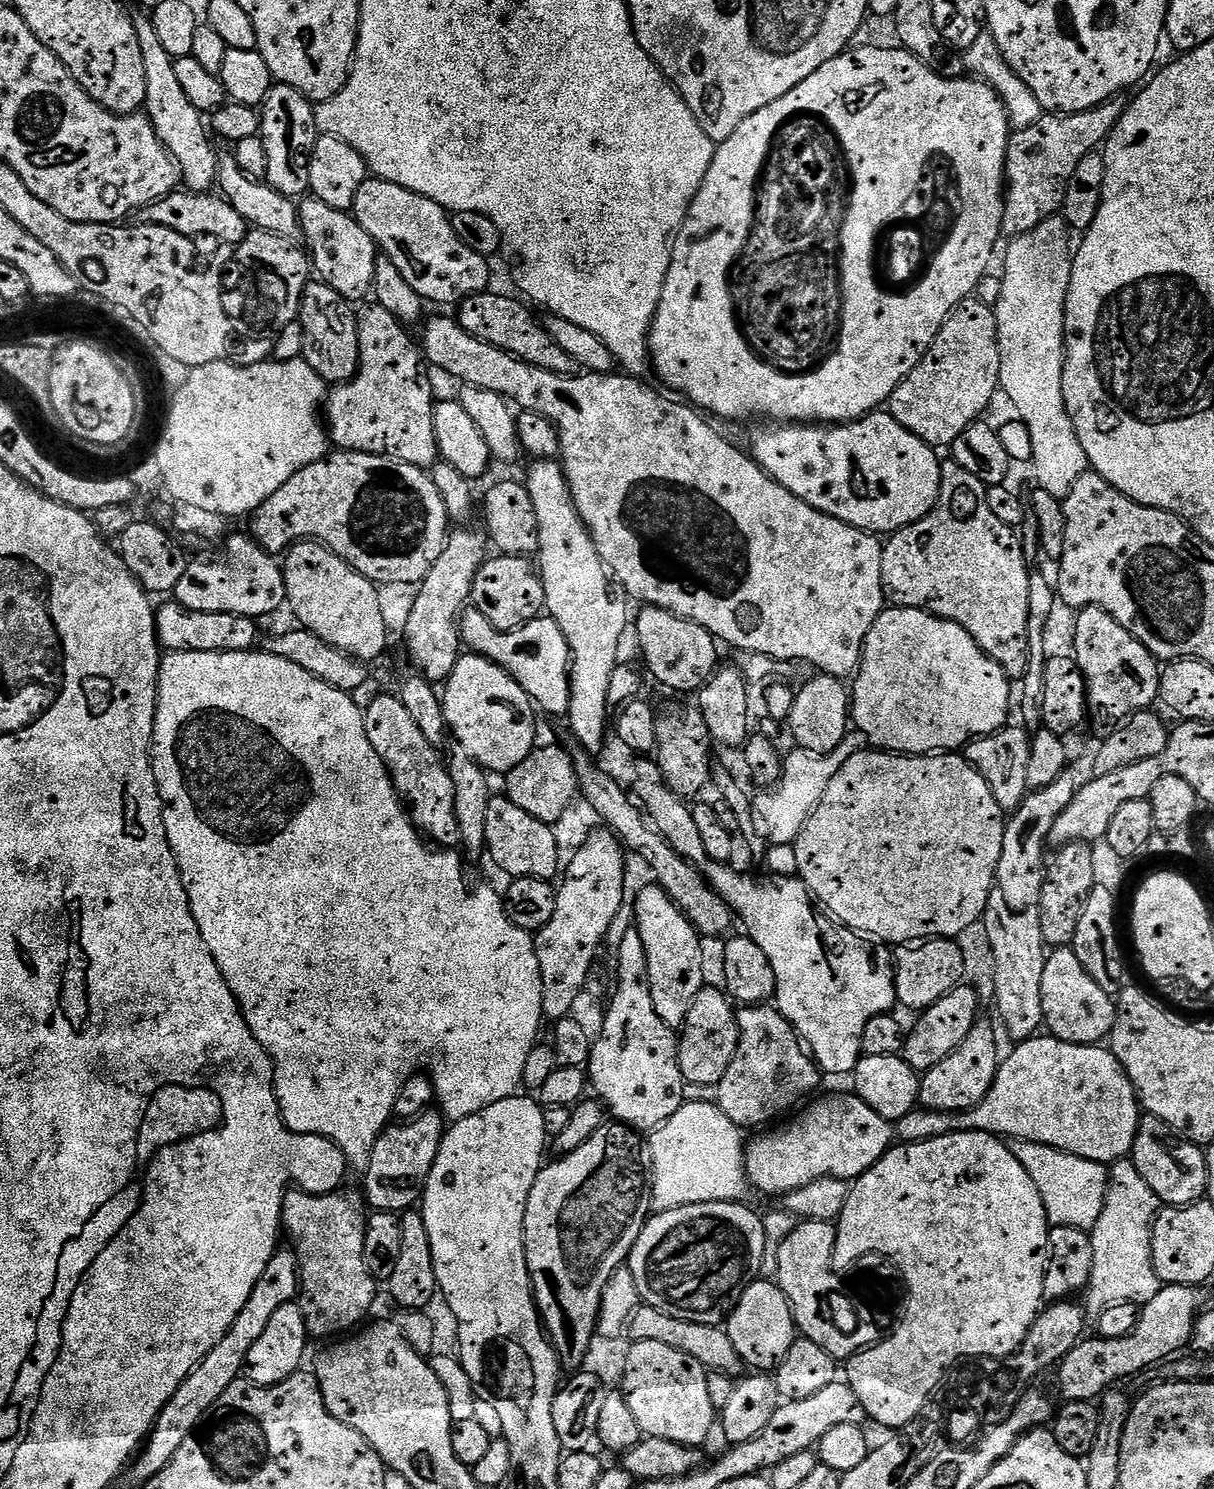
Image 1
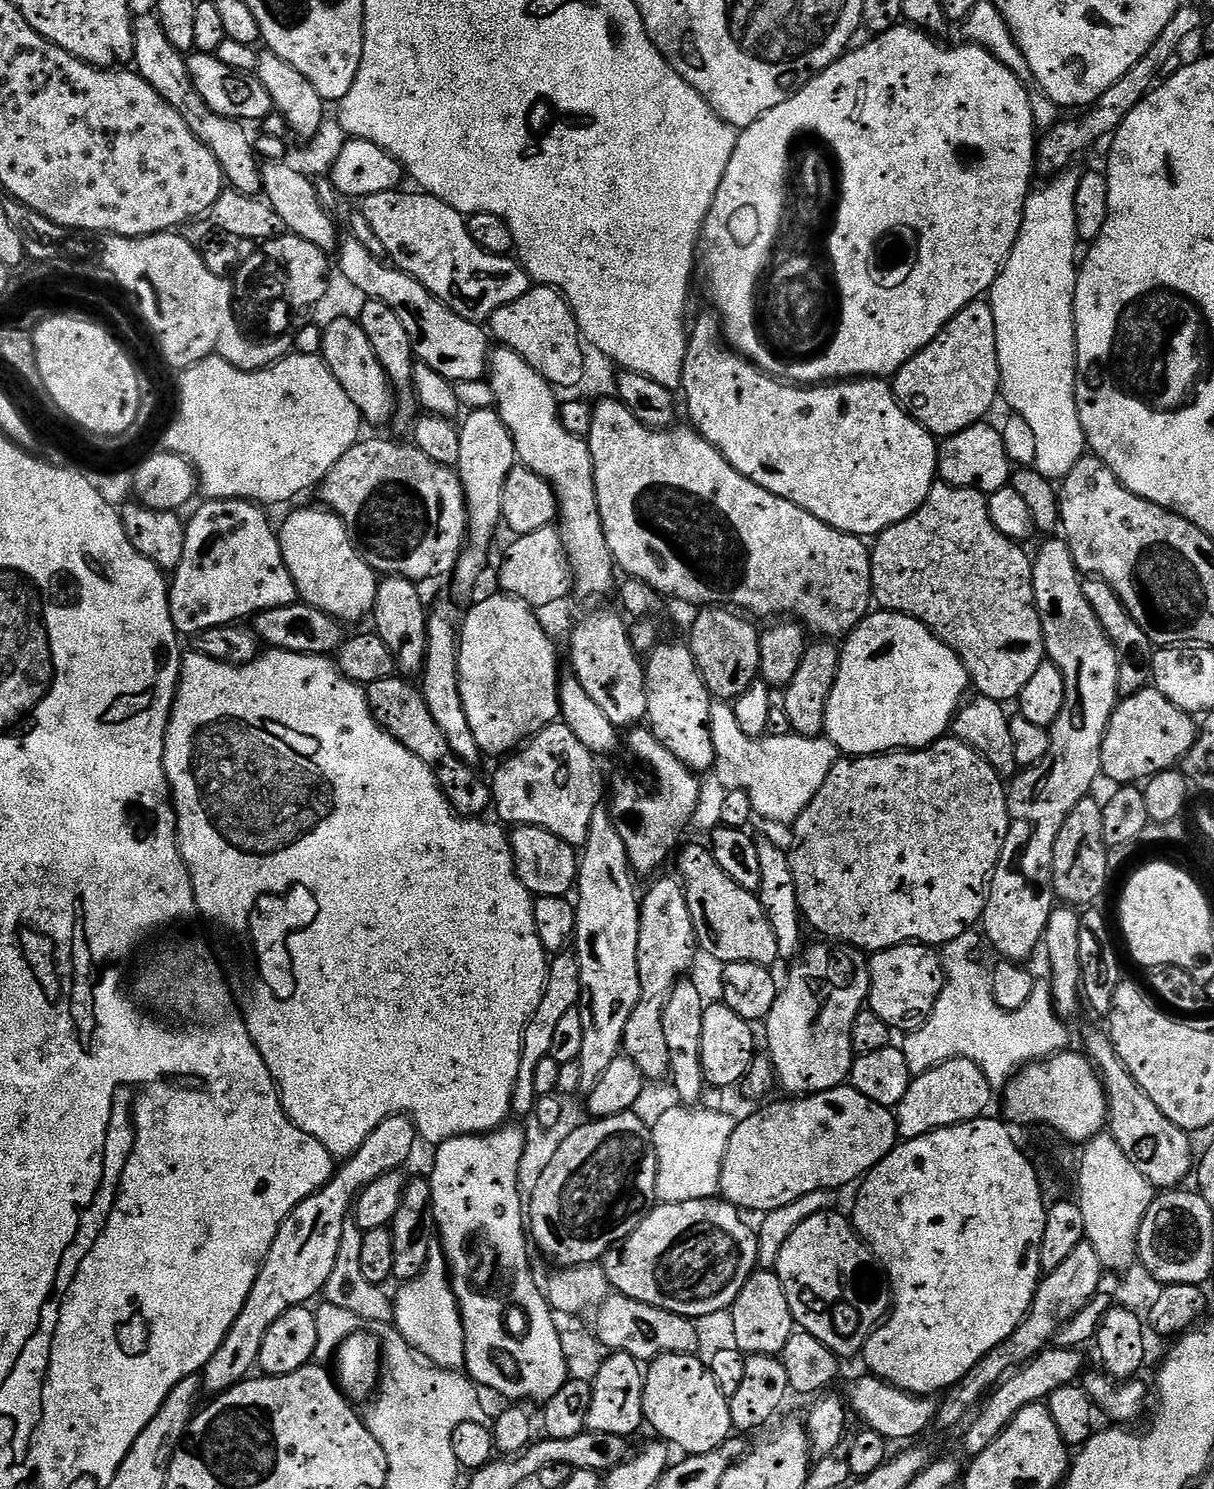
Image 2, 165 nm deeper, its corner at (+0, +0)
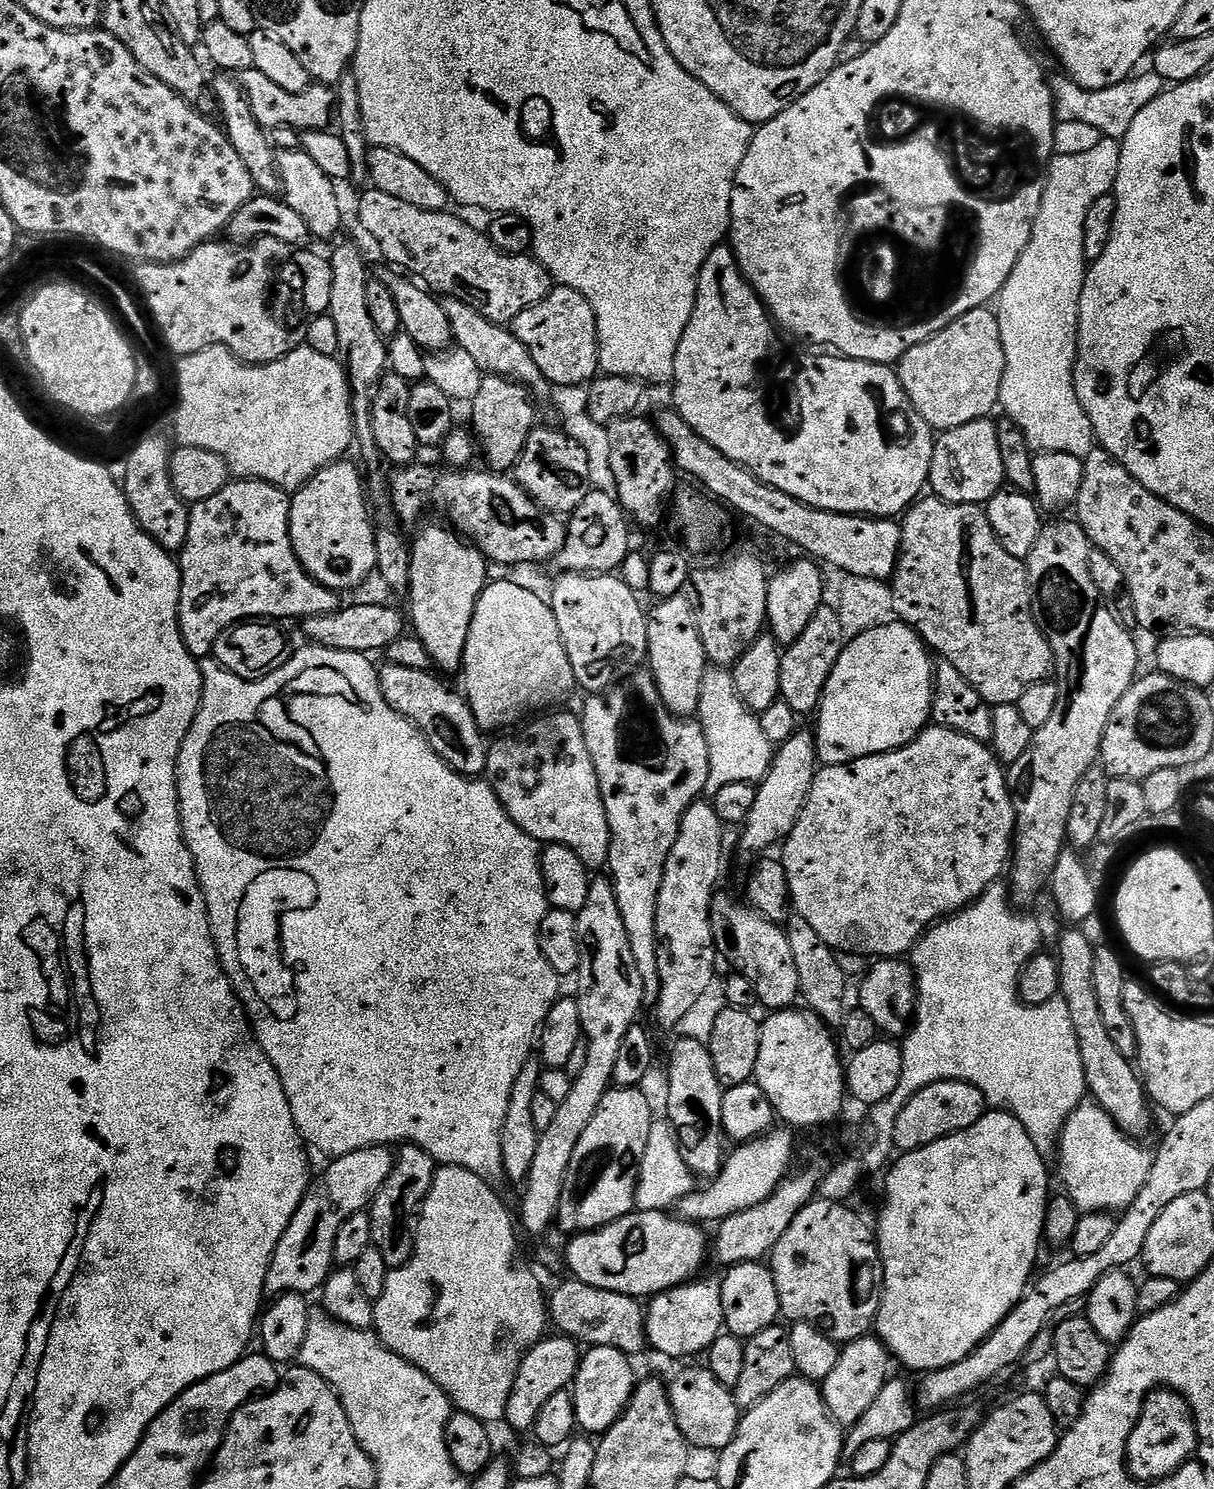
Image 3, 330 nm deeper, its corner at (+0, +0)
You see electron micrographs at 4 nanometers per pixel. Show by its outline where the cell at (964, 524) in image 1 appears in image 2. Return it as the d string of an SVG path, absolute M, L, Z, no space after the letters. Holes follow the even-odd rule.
M937 482L933 484L926 502L922 502L920 509L914 514L910 514L910 518L890 526L885 532L881 532L879 536L875 537L870 548L872 553L872 599L885 612L901 612L903 616L912 616L915 620L922 621L936 637L942 642L946 642L946 646L953 648L958 654L958 658L966 666L971 687L977 688L975 691L979 695L1001 702L1015 701L1022 694L1022 686L1026 686L1026 682L1030 682L1030 677L1037 672L1038 666L1042 666L1042 662L1046 659L1042 622L1034 598L1034 582L1032 581L1034 560L1031 555L1027 556L1020 548L1023 547L1017 541L1006 538L1006 534L1002 534L998 530L998 526L994 526L994 522L990 522L988 496L985 493Z

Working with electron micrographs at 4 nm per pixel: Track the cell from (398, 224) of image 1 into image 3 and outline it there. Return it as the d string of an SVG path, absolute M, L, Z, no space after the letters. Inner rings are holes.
M369 187L367 191L360 200L361 226L368 231L369 238L380 247L381 254L390 263L405 268L400 269L405 273L413 272L408 274L427 285L433 293L466 302L466 306L474 306L482 318L490 318L490 322L508 326L514 318L518 318L518 314L522 314L522 310L542 302L542 298L552 292L553 278L536 259L528 254L511 256L498 251L481 229L479 232L478 229L471 228L466 221L451 216L451 211L418 210L418 206L409 206L391 194L382 194L382 190L377 188Z

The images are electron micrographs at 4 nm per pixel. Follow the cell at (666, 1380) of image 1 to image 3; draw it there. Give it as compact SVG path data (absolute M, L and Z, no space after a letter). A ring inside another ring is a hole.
M707 1367L688 1368L685 1372L678 1373L668 1384L668 1397L674 1418L678 1422L678 1430L682 1430L693 1449L722 1450L734 1438L742 1410L736 1405L730 1389L722 1386L722 1382L718 1382L718 1378L714 1378Z

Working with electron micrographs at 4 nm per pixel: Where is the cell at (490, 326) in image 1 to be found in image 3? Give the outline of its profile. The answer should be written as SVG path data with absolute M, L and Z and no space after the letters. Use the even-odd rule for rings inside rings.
M553 287L542 302L522 310L518 318L514 318L510 331L530 350L530 358L534 358L534 366L542 370L544 379L549 385L560 387L576 387L587 385L596 379L600 372L600 343L598 342L598 326L596 315L578 294L578 290Z

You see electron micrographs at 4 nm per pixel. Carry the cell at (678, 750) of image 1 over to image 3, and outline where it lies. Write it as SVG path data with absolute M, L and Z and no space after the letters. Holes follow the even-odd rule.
M687 595L671 596L656 600L647 613L648 654L646 668L656 683L662 702L675 716L695 717L702 694L702 678L710 667L706 650L702 646L702 634L698 634L696 610Z

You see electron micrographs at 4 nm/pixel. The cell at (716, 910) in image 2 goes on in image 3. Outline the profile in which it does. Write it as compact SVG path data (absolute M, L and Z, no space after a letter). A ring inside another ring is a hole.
M715 893L712 898L711 928L717 953L733 967L737 975L750 979L757 1001L769 1011L783 1011L799 999L798 971L785 929L743 901Z

